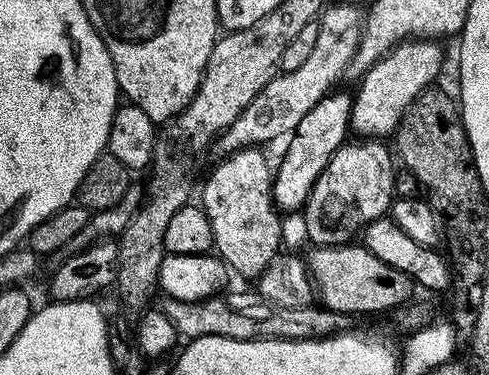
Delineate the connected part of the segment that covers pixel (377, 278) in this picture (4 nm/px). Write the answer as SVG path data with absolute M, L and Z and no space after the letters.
M364 245L314 246L311 251L310 255L305 255L304 265L312 279L313 289L318 289L317 301L332 312L351 316L378 314L381 310L409 303L410 293L416 290L415 283L405 270L398 270L380 260L380 256L372 256Z

